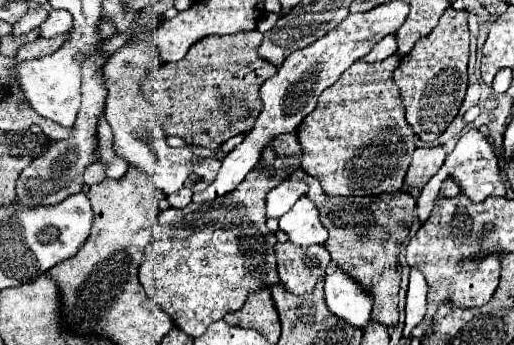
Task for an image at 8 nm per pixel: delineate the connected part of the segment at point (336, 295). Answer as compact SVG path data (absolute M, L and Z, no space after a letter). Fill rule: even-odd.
M337 269L325 277L325 305L335 317L361 329L371 319L373 301L363 293L361 285L353 283L349 275L339 273Z

